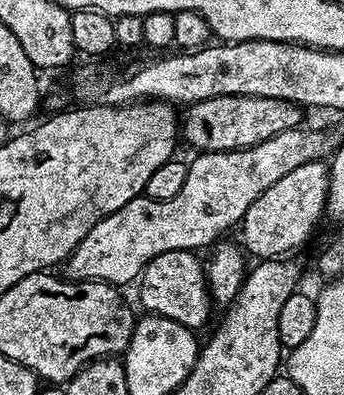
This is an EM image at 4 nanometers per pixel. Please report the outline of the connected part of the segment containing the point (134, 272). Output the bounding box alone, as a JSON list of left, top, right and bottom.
[64,129,327,288]

